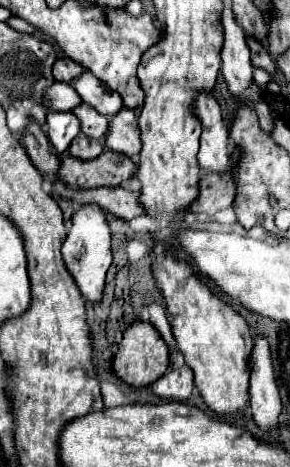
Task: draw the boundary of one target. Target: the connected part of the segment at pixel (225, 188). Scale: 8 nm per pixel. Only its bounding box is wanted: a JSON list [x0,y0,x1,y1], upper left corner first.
[187,174,235,216]

